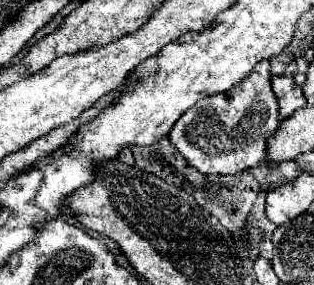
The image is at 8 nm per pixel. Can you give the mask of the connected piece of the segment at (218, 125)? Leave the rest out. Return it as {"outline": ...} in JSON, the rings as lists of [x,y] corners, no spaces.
{"outline":[[[259,62],[255,70],[229,92],[203,98],[187,110],[171,128],[169,140],[203,174],[237,174],[259,166],[265,160],[267,136],[277,130],[279,102],[271,90],[269,62]]]}

